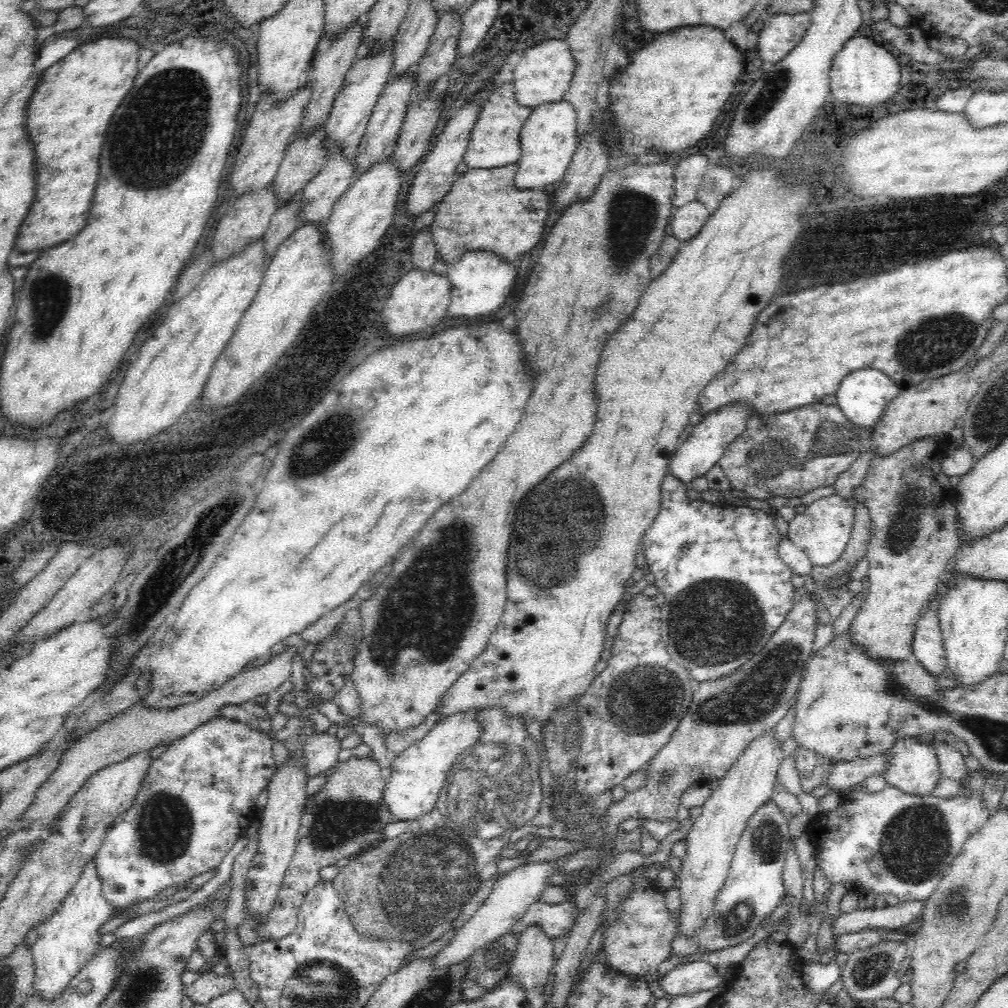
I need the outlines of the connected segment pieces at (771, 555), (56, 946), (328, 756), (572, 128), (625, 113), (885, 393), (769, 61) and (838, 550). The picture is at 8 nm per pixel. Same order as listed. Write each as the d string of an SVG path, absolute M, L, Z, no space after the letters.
M666 475L661 485L661 508L653 524L644 534L641 547L644 550L646 564L649 571L654 575L654 586L663 592L666 601L661 606L659 624L662 634L662 642L666 645L668 654L672 660L688 671L688 676L696 684L704 681L711 681L720 677L726 677L727 674L734 672L739 666L746 664L755 654L758 654L764 645L770 640L772 634L775 634L779 626L783 624L788 616L788 611L792 608L796 600L798 591L792 585L791 574L793 571L780 559L779 546L782 536L779 534L774 522L770 516L760 510L750 507L722 507L720 504L710 504L708 502L689 501L683 491L683 487L676 477Z
M93 859L87 862L84 866L82 874L70 893L64 897L62 906L55 910L55 913L48 917L42 925L39 926L39 935L31 947L35 965L35 980L33 983L34 995L38 995L38 999L45 1003L54 1003L63 996L64 989L67 989L73 978L80 972L88 962L92 962L92 958L96 953L99 953L105 939L99 933L100 927L110 916L112 916L112 905L104 900L104 895L101 893L100 877L97 876L96 865L93 864Z
M326 732L312 733L312 736L307 738L303 749L308 766L308 779L324 774L337 763L338 753L342 749L340 741Z
M568 101L545 102L532 109L532 114L520 128L521 153L518 160L518 174L516 174L516 188L518 190L532 190L542 188L558 182L568 170L572 157L577 150L576 111Z
M708 26L683 27L670 36L660 36L648 46L640 48L632 54L630 64L624 70L616 70L614 78L610 80L610 112L614 118L614 126L618 134L626 128L634 132L634 146L630 160L638 158L640 154L660 154L660 152L676 152L698 144L708 132L714 128L718 114L722 112L724 104L728 102L740 70L744 68L745 56L740 54L737 46L726 40L722 30Z
M876 369L855 370L836 388L836 405L852 424L871 430L888 403L902 389Z
M808 13L778 14L762 28L757 54L768 66L776 64L802 42L810 28L811 16Z
M838 494L820 498L788 522L788 539L796 548L805 552L812 567L828 567L837 562L846 550L855 518L853 504Z

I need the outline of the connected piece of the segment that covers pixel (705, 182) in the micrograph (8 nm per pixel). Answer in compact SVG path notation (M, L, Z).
M712 167L712 170L707 170L703 176L697 192L697 199L710 211L711 215L736 185L735 171Z

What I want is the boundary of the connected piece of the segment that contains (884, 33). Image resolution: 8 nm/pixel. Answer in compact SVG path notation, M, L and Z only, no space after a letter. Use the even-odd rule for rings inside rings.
M865 17L861 31L877 37L879 41L889 42L902 53L912 56L913 60L918 63L936 67L945 58L945 55L928 46L927 36L917 25L894 26L888 20L878 22Z

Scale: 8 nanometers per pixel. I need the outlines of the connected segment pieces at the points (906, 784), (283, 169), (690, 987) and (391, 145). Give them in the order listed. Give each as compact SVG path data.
M899 738L889 748L890 768L883 774L888 785L906 794L926 796L940 780L941 771L932 742Z
M320 126L308 136L300 137L294 144L289 144L271 183L277 208L287 204L328 162L328 156L322 151L322 139L324 132Z
M708 962L679 964L659 981L669 998L717 990L723 982L724 978Z
M412 66L413 73L406 74L406 78L396 78L396 80L392 80L387 84L387 87L383 90L381 97L376 102L376 106L374 106L374 110L372 110L372 114L370 114L370 118L368 120L368 124L366 124L366 132L364 132L364 136L362 136L360 142L360 147L356 157L354 158L354 176L360 176L364 174L367 170L370 170L370 167L373 167L376 163L380 163L381 160L388 158L393 155L393 151L396 149L397 135L400 134L400 126L401 123L404 122L405 111L408 110L409 103L412 101L414 97L414 88L416 88L416 80L413 78L414 74L414 66Z

